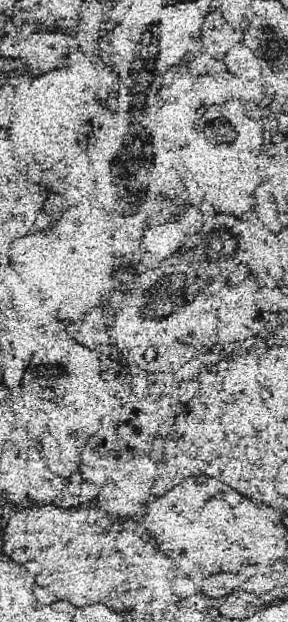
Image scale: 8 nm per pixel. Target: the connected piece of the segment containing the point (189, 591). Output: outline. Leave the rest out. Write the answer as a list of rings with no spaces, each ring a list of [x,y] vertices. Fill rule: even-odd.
[[[184,577],[178,579],[178,583],[176,583],[176,595],[178,595],[180,599],[190,599],[190,597],[194,595],[194,591],[196,591],[194,581],[184,579]]]

